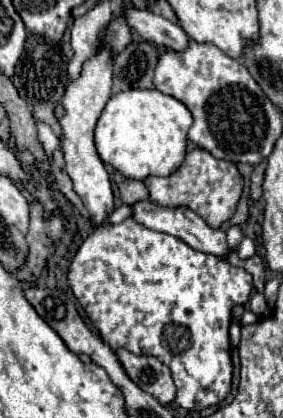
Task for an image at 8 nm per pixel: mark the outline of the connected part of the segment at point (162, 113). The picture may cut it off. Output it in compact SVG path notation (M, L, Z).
M131 89L131 91L123 91L113 95L99 121L95 127L95 145L97 145L97 153L103 159L103 163L109 163L113 169L117 169L119 173L123 173L129 179L139 179L143 181L149 175L159 175L165 177L173 171L177 171L185 159L185 145L187 145L187 131L193 125L193 117L189 113L189 109L177 101L175 97L163 95L157 89Z

